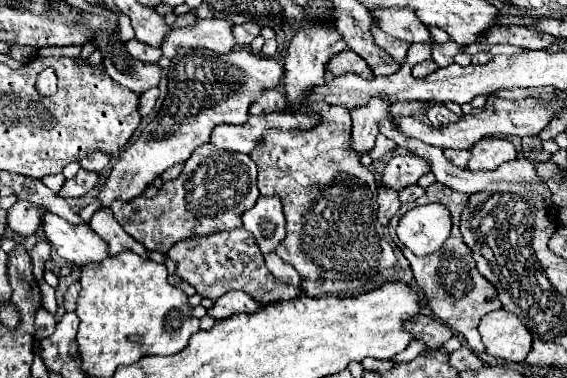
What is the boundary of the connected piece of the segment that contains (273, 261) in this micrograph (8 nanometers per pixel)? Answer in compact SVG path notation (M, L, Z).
M275 252L265 254L265 264L267 264L267 268L269 268L279 280L283 280L283 282L287 282L287 284L293 284L293 286L299 286L301 276L295 272L295 268L291 268L291 266L285 264L283 260L279 260L279 256L277 256Z

